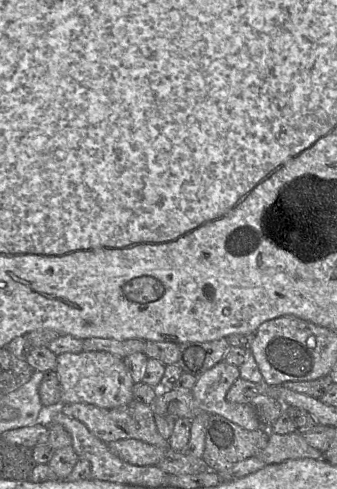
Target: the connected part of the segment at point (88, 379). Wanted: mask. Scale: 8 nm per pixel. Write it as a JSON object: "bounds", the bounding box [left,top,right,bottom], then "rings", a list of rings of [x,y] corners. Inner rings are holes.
{"bounds":[55,351,134,408],"rings":[[[104,351],[63,353],[57,356],[55,368],[61,385],[61,403],[92,404],[101,408],[117,408],[133,400],[134,382],[123,360]]]}

